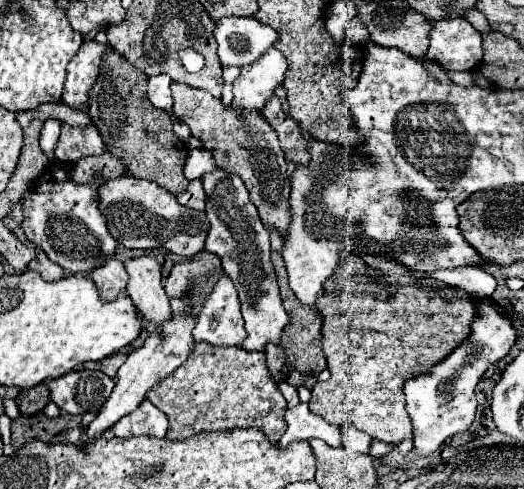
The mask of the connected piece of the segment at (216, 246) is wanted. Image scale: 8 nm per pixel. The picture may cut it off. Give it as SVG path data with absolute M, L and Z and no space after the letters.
M224 170L202 176L206 190L206 216L210 220L210 232L206 238L206 250L222 258L224 272L232 278L246 322L246 340L242 348L246 350L266 350L266 344L280 344L282 330L288 324L288 314L282 308L274 266L270 262L270 232L262 224L256 206L248 198L248 188L244 182Z

